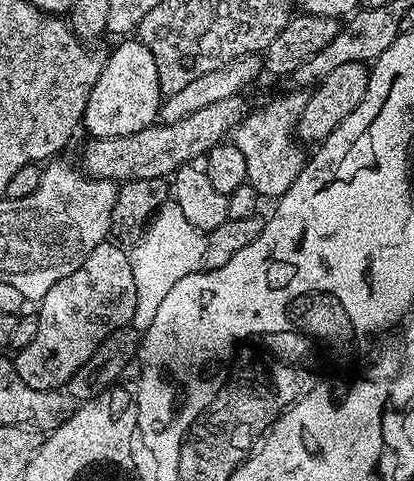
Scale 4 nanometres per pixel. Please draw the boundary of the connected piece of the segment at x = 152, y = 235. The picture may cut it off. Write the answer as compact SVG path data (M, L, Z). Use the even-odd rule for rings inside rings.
M167 201L159 208L140 241L133 244L128 251L132 278L136 281L136 313L132 320L135 331L145 333L148 325L152 325L152 320L156 318L165 295L176 286L176 281L188 277L202 267L205 244L204 232L196 229L196 225L191 225L185 219L180 205Z

